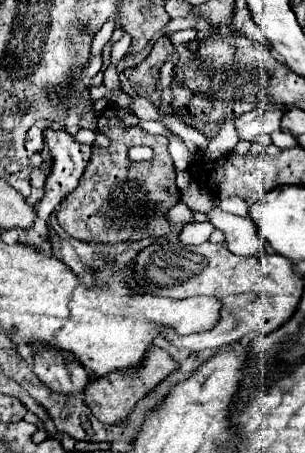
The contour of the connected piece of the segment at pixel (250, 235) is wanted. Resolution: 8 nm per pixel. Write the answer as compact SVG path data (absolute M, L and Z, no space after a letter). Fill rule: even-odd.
M220 207L212 209L208 213L208 219L210 223L224 231L226 235L226 247L234 253L234 255L246 255L246 257L254 257L258 255L262 249L266 249L268 253L270 247L258 239L256 235L256 225L250 217L238 217L238 215L232 215L232 213L224 213Z

